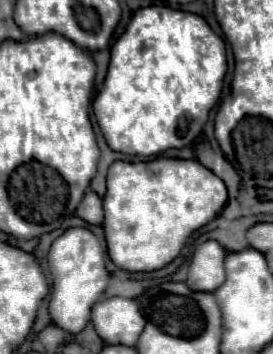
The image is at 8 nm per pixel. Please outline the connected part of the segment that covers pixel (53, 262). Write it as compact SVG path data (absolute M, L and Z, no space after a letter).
M86 227L66 229L50 247L48 265L52 273L52 295L48 303L48 311L52 321L70 333L80 333L90 319L92 305L102 297L108 271L104 265L104 251L96 235Z

